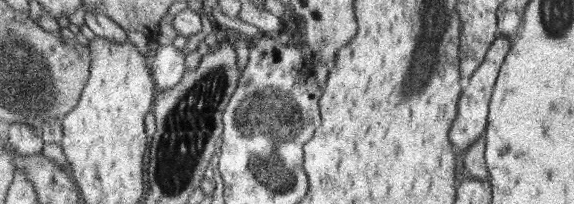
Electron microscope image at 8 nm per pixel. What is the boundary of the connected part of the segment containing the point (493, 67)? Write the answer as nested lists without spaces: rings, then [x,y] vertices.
[[[499,33],[493,45],[490,47],[485,61],[483,61],[479,69],[469,79],[469,85],[463,89],[459,102],[458,118],[455,120],[454,126],[450,131],[450,139],[457,148],[468,150],[479,137],[485,135],[489,123],[490,101],[492,100],[502,65],[511,46],[512,42],[510,39],[504,34]]]

